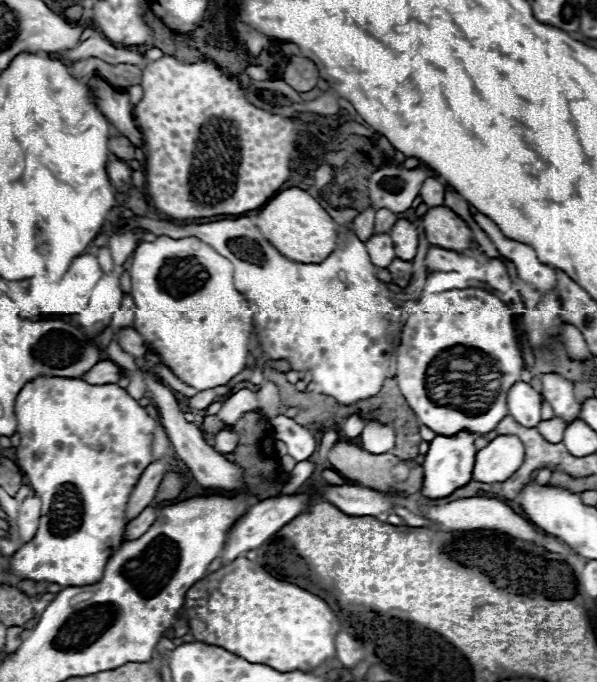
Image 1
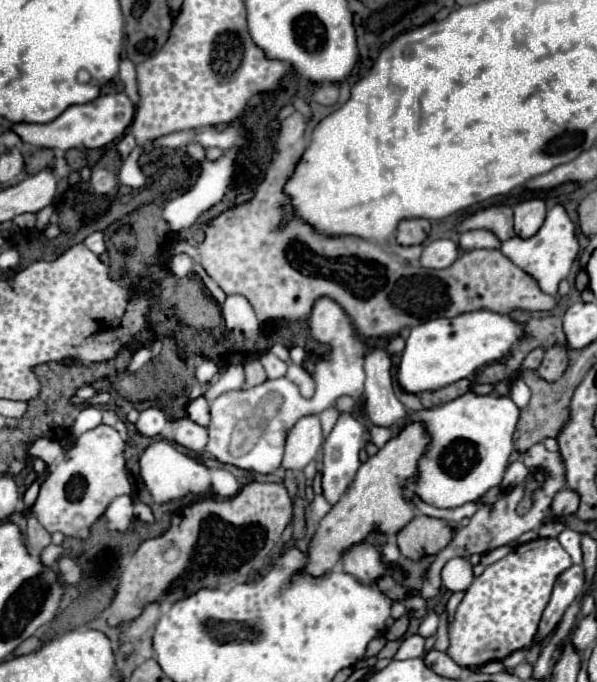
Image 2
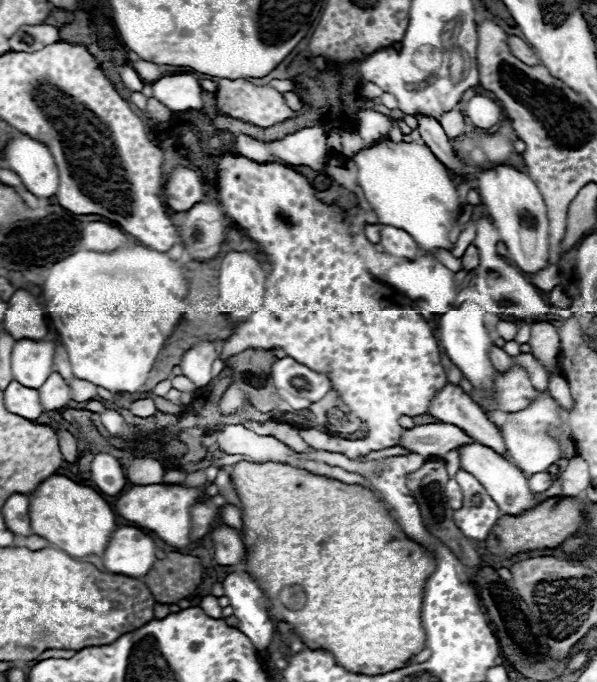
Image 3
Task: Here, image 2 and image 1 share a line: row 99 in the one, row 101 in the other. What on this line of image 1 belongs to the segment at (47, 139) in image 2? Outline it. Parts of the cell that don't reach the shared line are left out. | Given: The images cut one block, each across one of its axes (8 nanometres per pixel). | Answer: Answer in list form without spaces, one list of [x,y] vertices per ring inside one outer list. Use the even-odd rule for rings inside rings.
[[[94,78],[94,86],[90,90],[96,94],[96,106],[102,110],[102,114],[108,118],[108,122],[126,136],[132,144],[144,146],[144,138],[138,132],[134,120],[132,120],[132,104],[128,102],[126,92],[116,92],[110,84],[106,84],[100,78]]]

